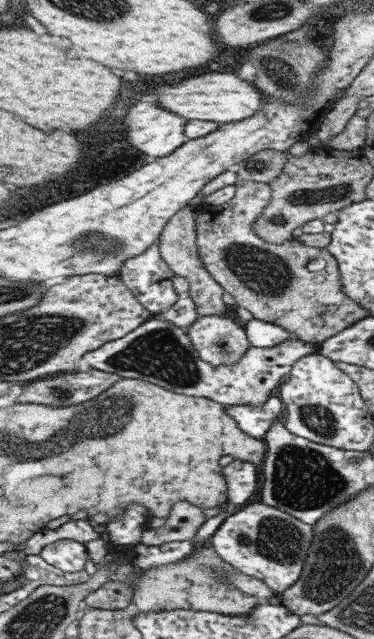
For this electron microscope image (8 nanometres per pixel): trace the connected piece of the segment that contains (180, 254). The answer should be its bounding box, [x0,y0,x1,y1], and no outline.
[159,206,232,317]

